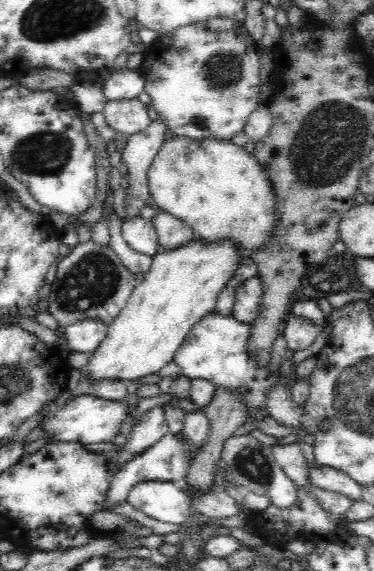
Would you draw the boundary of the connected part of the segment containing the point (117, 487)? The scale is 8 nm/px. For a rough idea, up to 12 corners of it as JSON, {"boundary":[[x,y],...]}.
{"boundary":[[167,433],[112,473],[104,509],[135,484],[178,483],[193,448]]}

